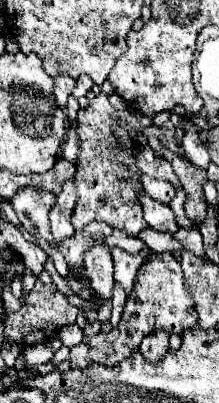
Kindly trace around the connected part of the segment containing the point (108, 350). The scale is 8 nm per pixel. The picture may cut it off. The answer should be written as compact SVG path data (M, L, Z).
M150 253L150 259L140 267L140 273L136 275L134 289L126 301L124 315L110 333L98 333L92 337L84 337L76 347L70 349L70 363L72 367L84 369L90 363L100 363L114 367L122 359L136 353L142 337L148 333L166 329L168 333L182 335L190 325L196 323L196 311L194 311L194 299L184 287L184 275L180 269L180 263L174 259L172 253Z

